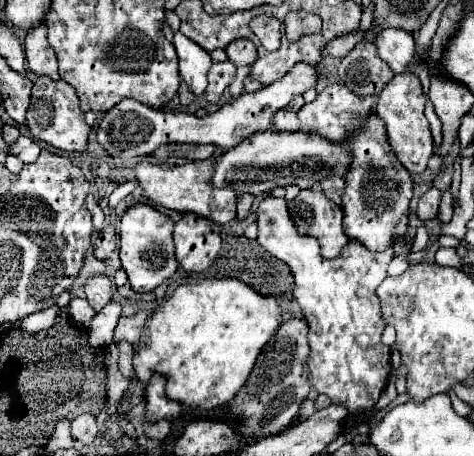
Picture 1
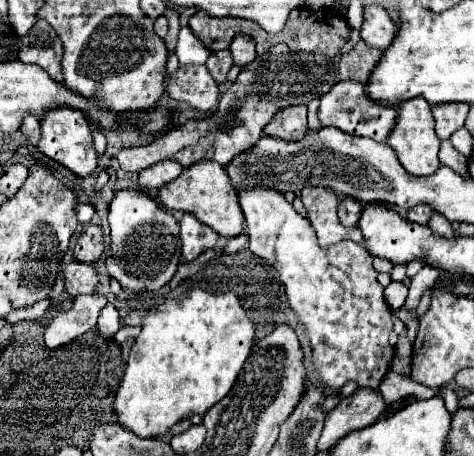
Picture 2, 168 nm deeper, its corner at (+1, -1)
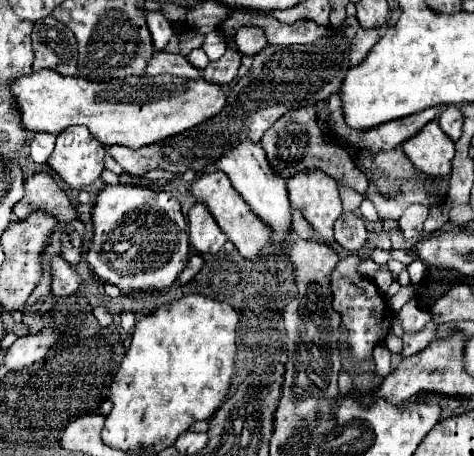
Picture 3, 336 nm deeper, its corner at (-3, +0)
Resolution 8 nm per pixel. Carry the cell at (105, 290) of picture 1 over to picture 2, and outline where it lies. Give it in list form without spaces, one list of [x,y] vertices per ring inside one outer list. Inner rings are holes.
[[[71,262],[69,266],[65,266],[63,282],[65,282],[65,292],[71,296],[93,294],[95,286],[99,284],[95,268],[91,264],[81,264],[81,262]]]

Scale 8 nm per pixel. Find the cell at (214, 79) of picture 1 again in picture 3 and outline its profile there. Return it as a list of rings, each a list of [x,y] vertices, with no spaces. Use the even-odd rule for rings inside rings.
[[[157,51],[147,67],[149,75],[177,75],[185,79],[201,79],[201,69],[193,67],[187,57],[173,55],[165,51]]]

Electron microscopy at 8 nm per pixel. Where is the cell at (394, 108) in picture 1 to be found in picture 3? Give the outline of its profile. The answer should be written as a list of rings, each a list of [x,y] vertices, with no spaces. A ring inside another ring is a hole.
[[[435,119],[425,125],[421,133],[409,137],[409,141],[401,145],[401,149],[421,173],[431,177],[449,177],[451,159],[455,155],[455,143],[445,137]]]

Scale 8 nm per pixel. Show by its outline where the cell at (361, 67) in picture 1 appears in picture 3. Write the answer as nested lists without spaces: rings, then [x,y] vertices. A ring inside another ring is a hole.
[[[359,29],[357,35],[355,35],[353,41],[351,41],[351,51],[349,51],[349,61],[351,61],[351,65],[357,67],[357,65],[365,59],[365,55],[369,55],[371,47],[373,47],[377,41],[379,41],[379,33],[377,33],[377,31],[363,31],[363,29]]]

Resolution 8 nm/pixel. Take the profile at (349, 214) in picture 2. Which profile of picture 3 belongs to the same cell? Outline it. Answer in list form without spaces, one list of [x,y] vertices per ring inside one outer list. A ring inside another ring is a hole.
[[[341,213],[335,221],[335,241],[349,253],[357,253],[367,243],[365,219],[357,213]]]

